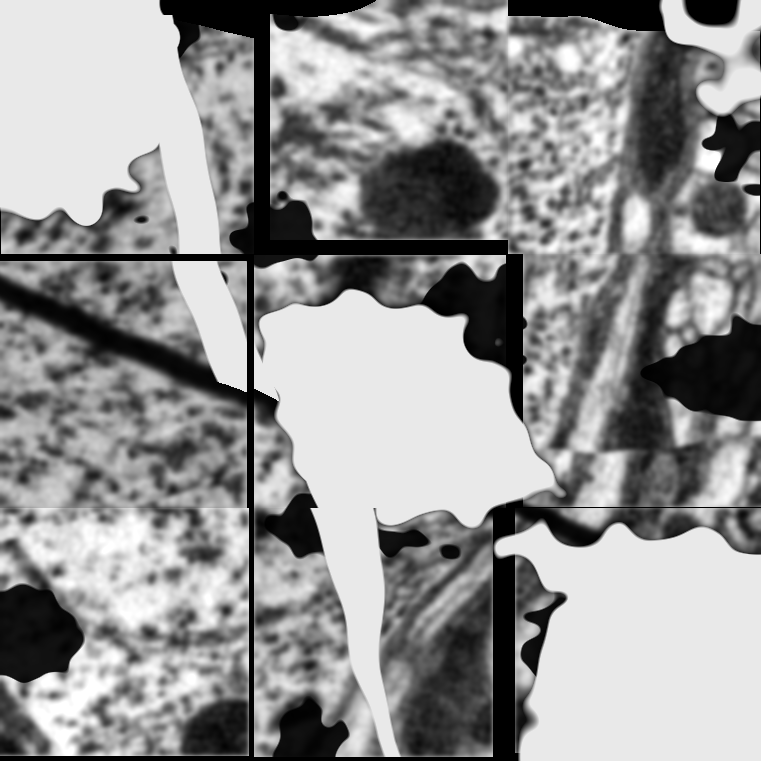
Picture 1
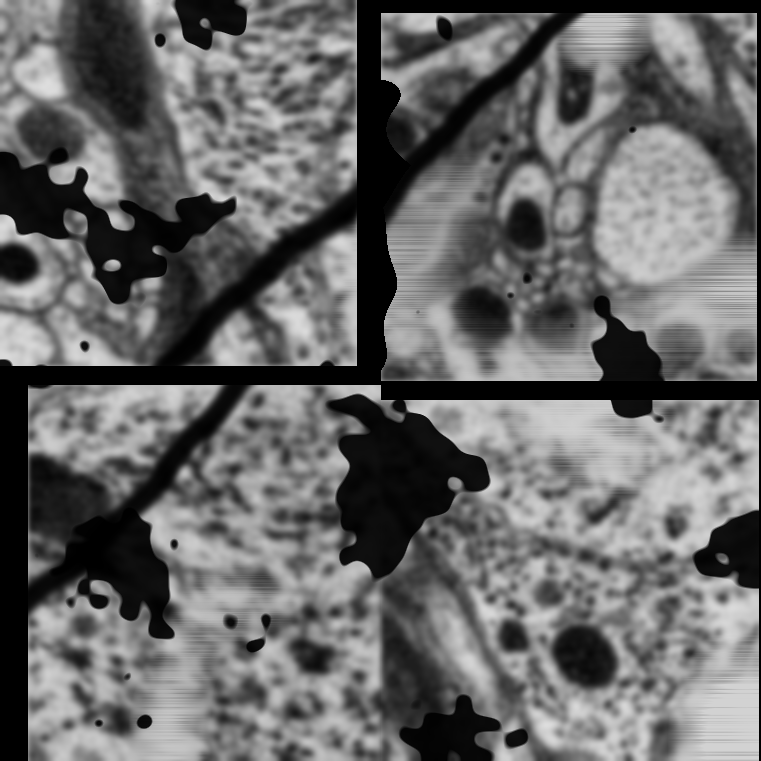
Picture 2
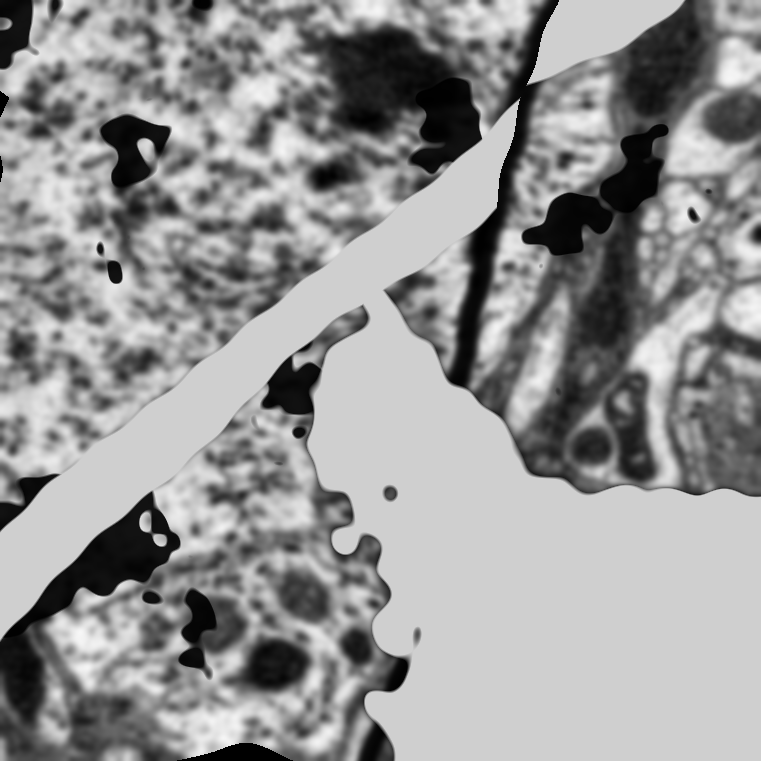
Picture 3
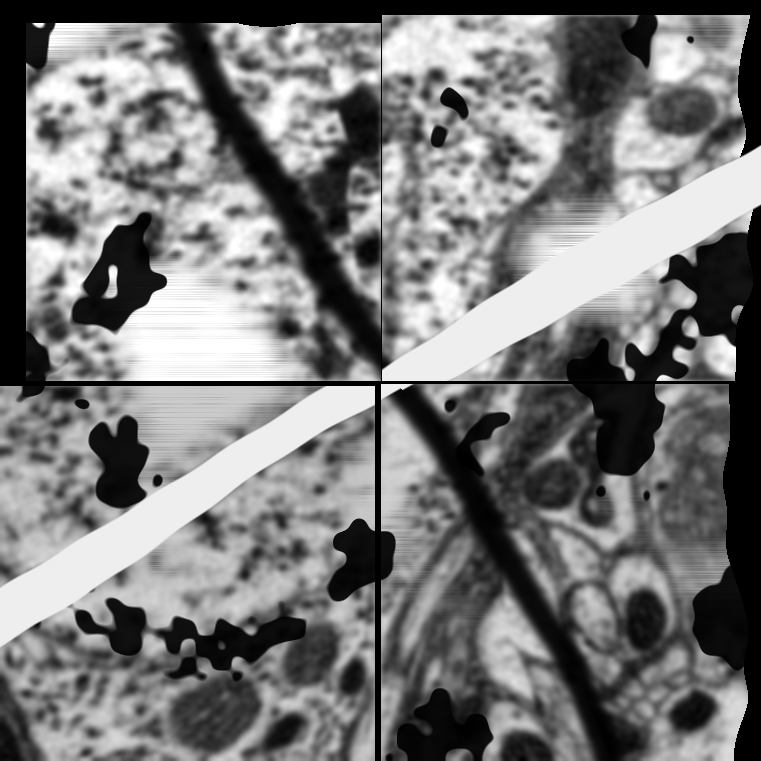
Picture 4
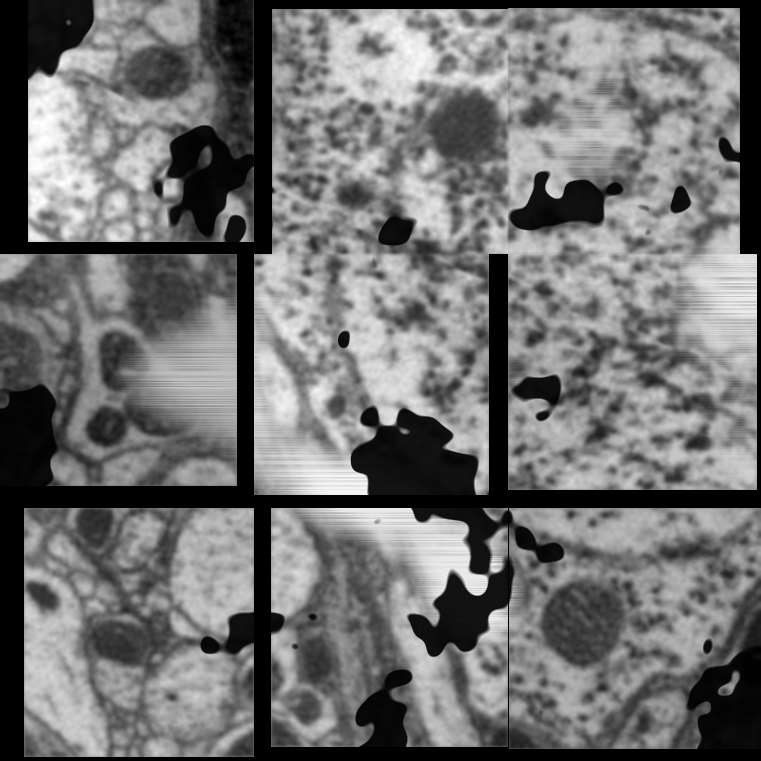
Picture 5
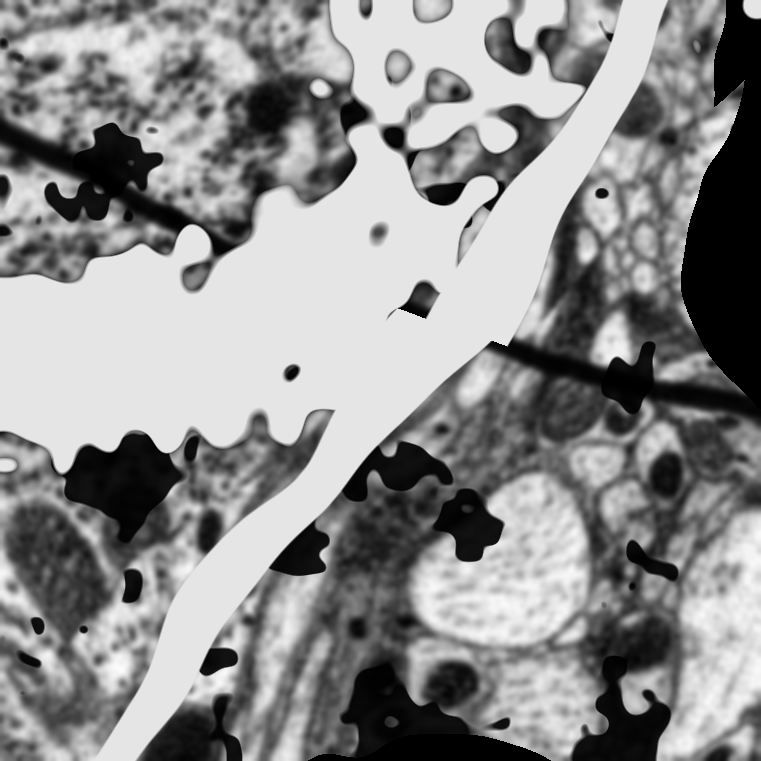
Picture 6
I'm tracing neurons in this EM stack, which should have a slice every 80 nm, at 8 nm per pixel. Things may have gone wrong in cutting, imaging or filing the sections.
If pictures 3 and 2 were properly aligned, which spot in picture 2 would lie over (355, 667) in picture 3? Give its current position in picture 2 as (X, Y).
(509, 648)

